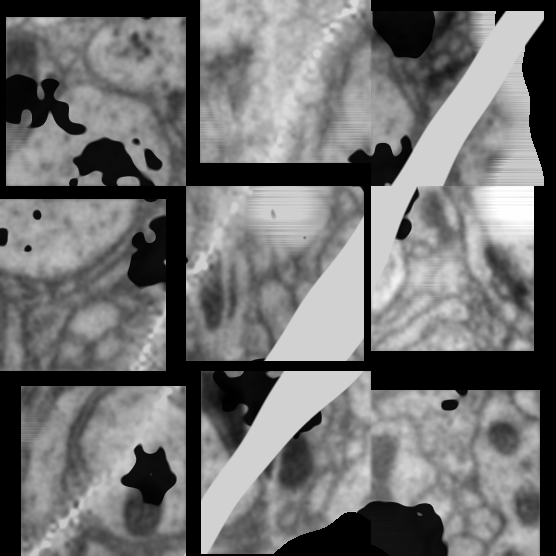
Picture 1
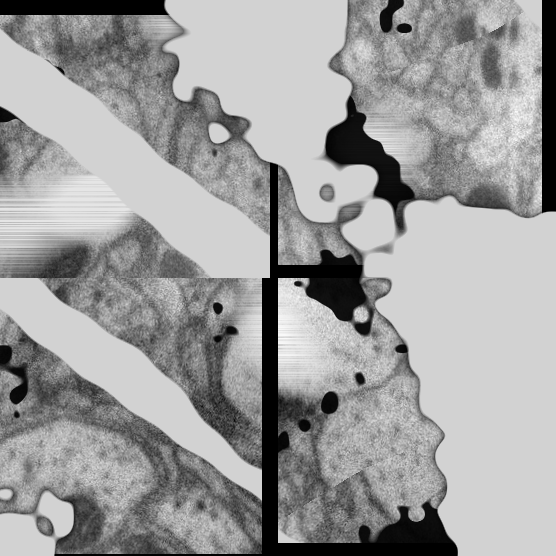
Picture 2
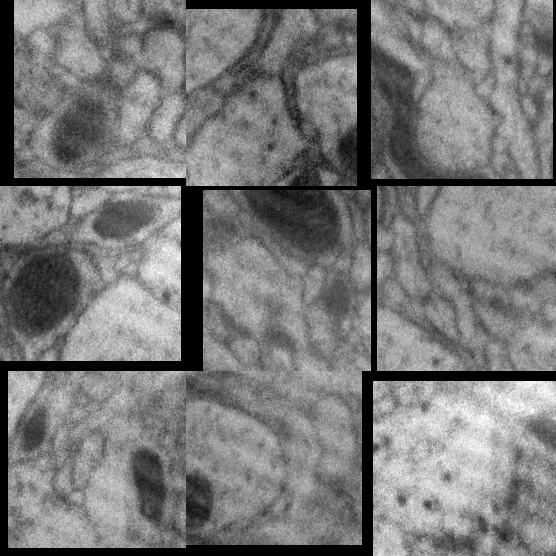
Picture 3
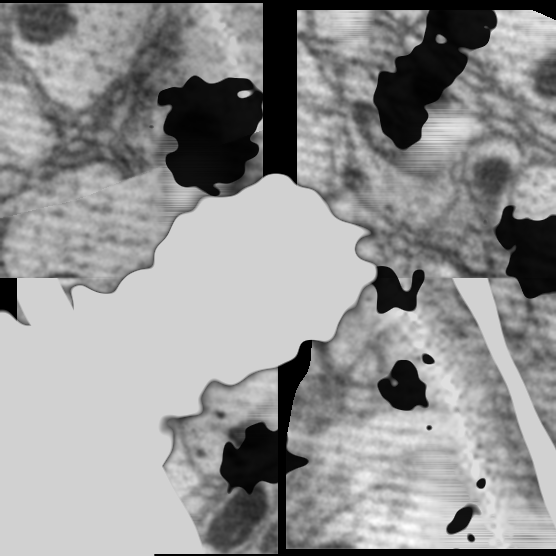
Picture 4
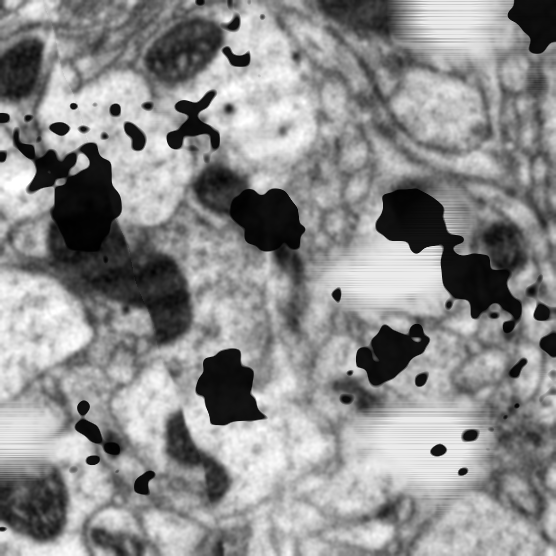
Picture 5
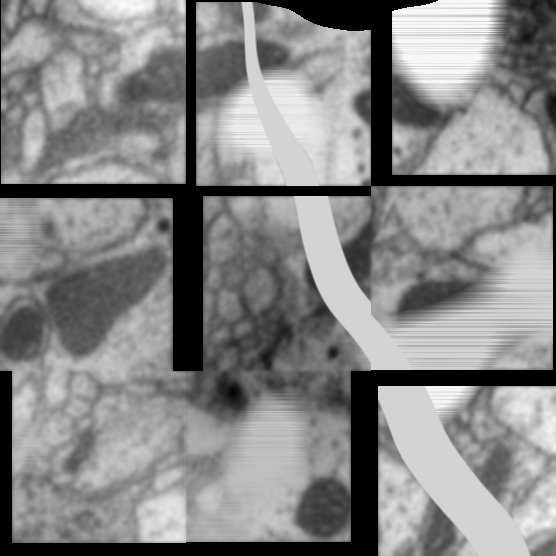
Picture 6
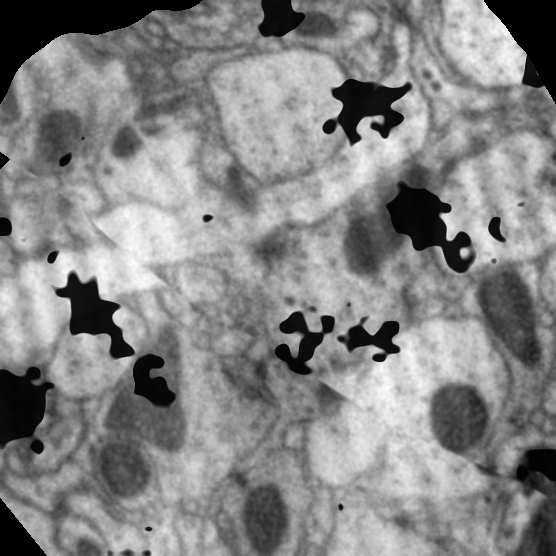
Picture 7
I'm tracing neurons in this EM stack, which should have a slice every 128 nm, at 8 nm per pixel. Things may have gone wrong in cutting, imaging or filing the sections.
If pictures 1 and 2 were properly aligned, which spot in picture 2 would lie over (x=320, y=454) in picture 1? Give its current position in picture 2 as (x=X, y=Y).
(x=469, y=196)

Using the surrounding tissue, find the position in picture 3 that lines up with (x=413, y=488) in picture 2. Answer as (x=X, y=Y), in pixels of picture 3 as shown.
(x=530, y=252)

